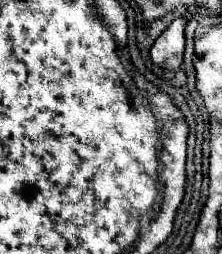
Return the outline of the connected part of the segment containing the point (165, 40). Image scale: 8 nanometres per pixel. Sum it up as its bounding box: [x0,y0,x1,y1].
[150,16,188,70]

